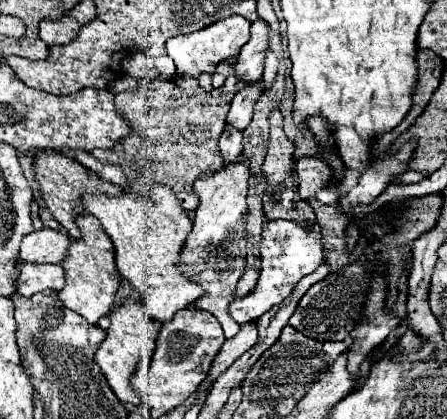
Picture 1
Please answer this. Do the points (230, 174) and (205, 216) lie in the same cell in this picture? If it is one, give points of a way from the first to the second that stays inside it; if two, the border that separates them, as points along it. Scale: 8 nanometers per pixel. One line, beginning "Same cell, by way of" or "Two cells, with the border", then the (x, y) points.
Same cell, by way of (217, 194)

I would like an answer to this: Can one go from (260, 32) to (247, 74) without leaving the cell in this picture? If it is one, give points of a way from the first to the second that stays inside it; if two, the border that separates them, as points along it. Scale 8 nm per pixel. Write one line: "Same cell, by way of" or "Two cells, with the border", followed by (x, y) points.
Same cell, by way of (248, 57)

